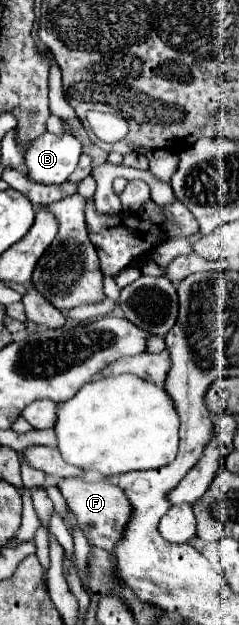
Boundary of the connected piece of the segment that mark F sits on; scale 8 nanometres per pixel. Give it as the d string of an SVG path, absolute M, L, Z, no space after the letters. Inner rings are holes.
M63 478L57 482L67 506L77 518L77 526L89 536L89 544L111 550L115 548L115 540L119 540L119 532L123 532L123 524L127 524L127 496L123 496L119 486L107 482L85 482L83 478Z

